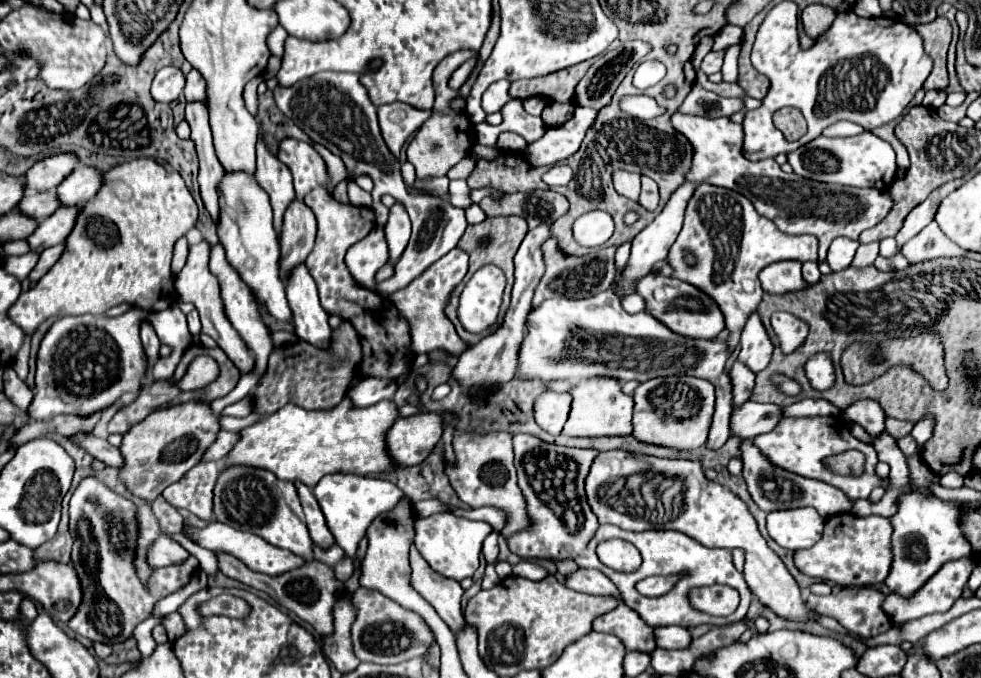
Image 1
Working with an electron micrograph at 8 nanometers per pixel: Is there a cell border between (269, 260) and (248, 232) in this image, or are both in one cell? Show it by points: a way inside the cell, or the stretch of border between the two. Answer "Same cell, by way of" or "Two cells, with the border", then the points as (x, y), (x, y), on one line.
Same cell, by way of (267, 259)

